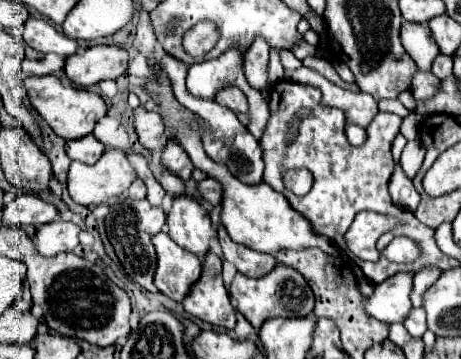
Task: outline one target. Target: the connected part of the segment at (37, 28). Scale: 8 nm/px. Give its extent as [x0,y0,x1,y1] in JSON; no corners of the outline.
[23,17,77,57]

